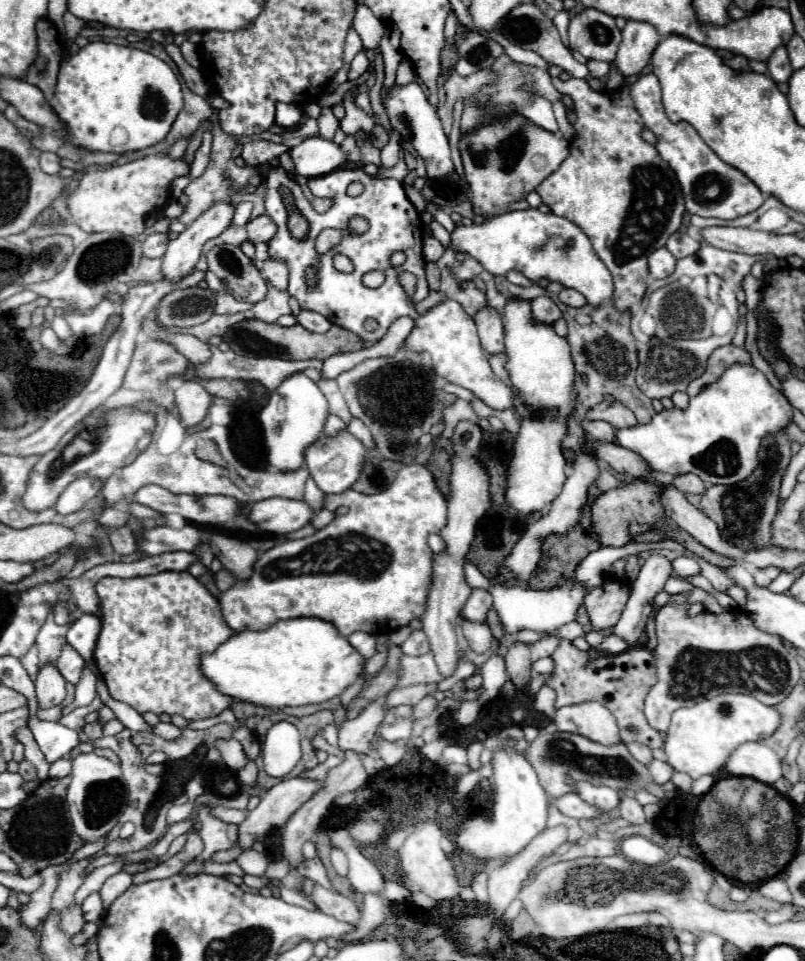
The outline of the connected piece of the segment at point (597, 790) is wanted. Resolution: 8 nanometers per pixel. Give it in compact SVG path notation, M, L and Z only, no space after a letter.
M577 785L577 795L587 803L595 805L597 809L615 809L621 801L619 793L609 787L595 787L595 785Z

